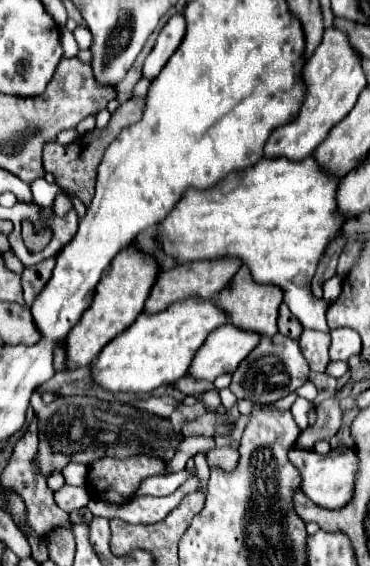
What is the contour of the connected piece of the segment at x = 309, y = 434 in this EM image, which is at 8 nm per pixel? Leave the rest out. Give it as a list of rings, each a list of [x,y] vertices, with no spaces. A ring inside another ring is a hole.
[[[338,399],[322,401],[316,407],[316,413],[318,413],[316,423],[300,433],[300,437],[298,437],[294,447],[312,449],[316,441],[320,441],[320,439],[328,441],[338,433],[338,427],[340,427],[340,421],[342,421],[342,409],[338,405]]]

